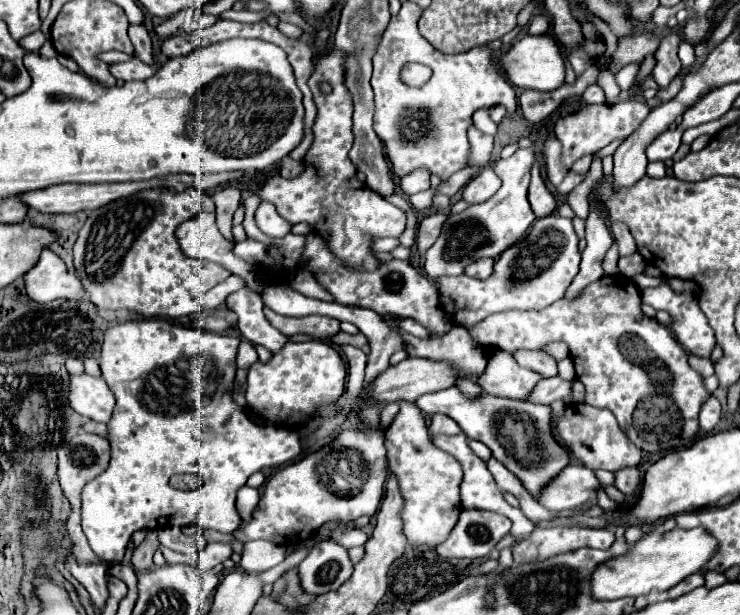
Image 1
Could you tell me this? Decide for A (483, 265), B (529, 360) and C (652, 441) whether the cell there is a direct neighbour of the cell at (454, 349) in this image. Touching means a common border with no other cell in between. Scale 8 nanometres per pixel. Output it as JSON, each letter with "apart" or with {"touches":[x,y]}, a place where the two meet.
{"A":"apart","B":"apart","C":{"touches":[475,340]}}

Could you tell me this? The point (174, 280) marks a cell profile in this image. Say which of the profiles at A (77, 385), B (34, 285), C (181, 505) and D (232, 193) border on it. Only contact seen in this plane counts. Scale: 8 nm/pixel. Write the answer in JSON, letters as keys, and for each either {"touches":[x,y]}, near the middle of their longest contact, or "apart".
{"A":"apart","B":{"touches":[81,283]},"C":{"touches":[154,317]},"D":{"touches":[213,202]}}

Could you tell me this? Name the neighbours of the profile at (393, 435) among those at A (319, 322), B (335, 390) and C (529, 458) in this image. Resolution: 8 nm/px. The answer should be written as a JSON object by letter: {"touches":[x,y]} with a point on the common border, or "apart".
{"A":"apart","B":"apart","C":{"touches":[420,410]}}

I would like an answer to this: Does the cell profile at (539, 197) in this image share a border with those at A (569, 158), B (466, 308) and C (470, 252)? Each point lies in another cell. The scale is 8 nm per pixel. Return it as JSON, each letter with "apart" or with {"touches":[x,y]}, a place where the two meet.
{"A":"apart","B":{"touches":[545,215]},"C":{"touches":[528,189]}}

